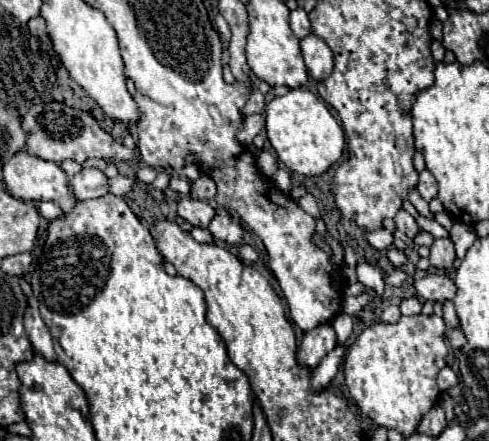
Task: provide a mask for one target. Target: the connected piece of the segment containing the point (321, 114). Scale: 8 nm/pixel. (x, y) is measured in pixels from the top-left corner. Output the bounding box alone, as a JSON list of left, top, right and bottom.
[266,89,346,177]

